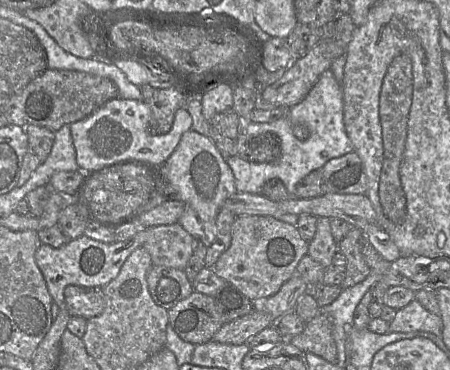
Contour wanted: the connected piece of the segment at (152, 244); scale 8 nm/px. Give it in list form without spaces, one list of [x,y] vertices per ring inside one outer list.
[[[178,222],[145,229],[142,246],[147,250],[154,266],[184,270],[194,248],[194,237]]]

